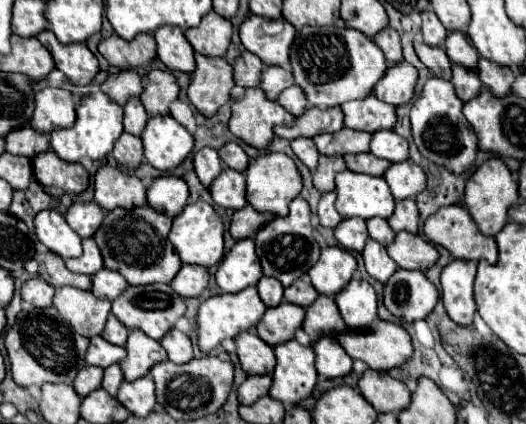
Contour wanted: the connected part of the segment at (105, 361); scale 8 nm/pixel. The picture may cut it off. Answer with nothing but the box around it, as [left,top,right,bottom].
[86,336,124,368]

